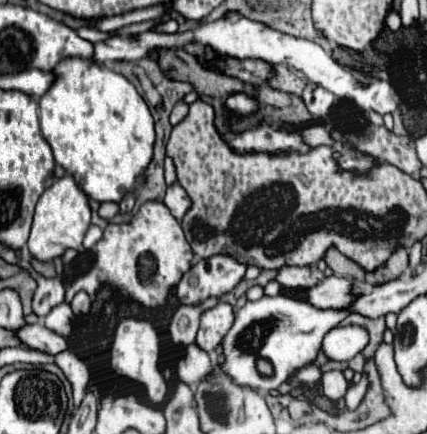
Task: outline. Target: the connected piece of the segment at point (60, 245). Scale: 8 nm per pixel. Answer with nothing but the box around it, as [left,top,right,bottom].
[28,175,92,261]

